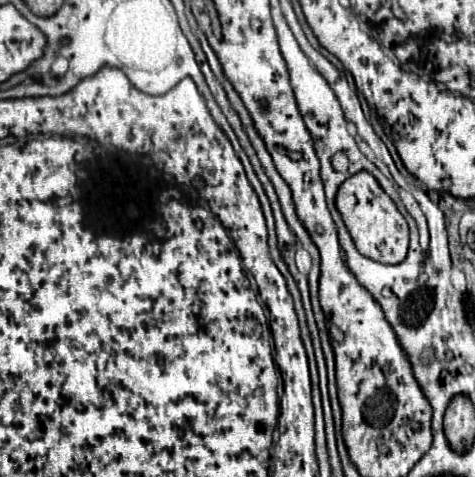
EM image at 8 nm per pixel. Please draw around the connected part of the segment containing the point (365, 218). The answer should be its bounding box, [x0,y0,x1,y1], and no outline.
[336,170,408,264]

